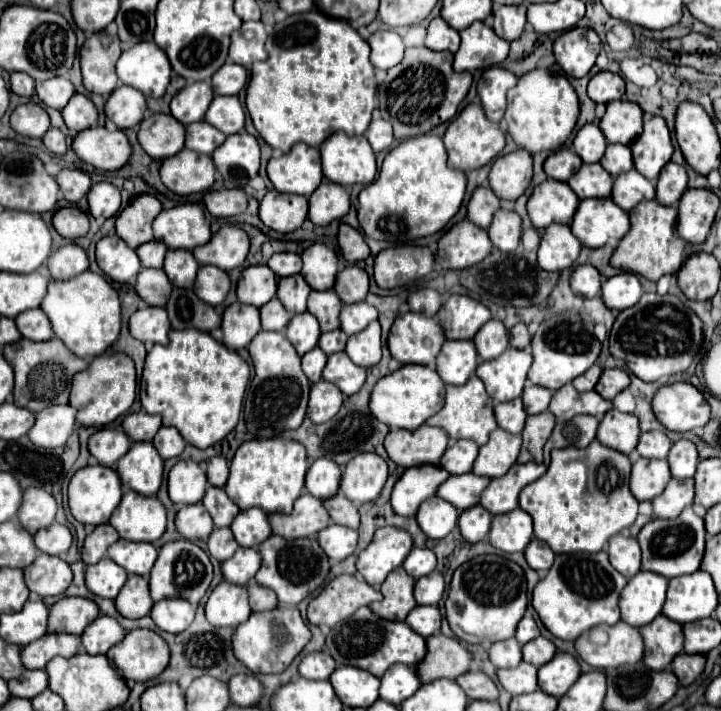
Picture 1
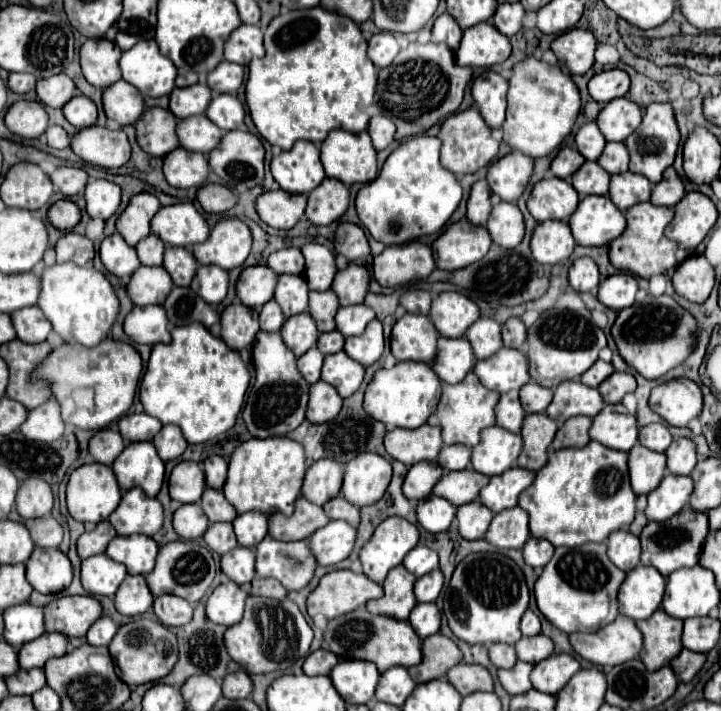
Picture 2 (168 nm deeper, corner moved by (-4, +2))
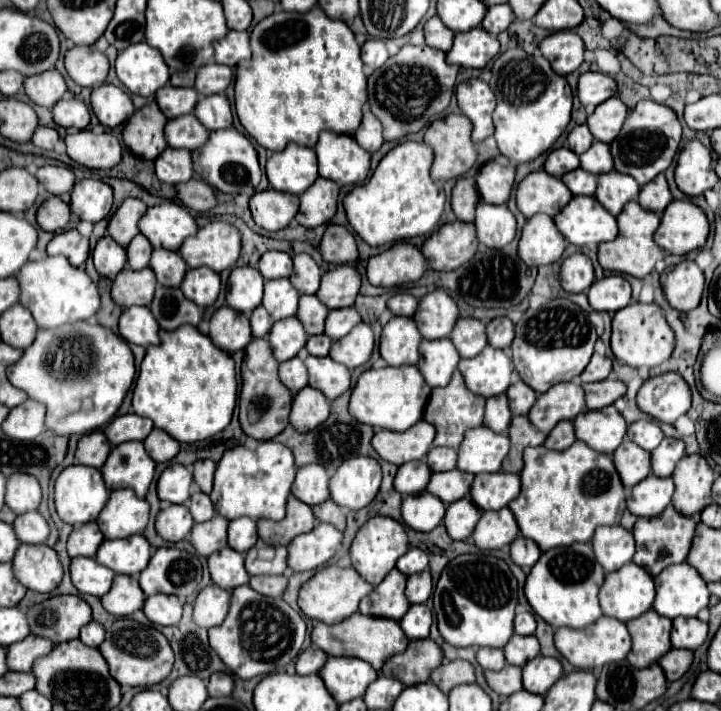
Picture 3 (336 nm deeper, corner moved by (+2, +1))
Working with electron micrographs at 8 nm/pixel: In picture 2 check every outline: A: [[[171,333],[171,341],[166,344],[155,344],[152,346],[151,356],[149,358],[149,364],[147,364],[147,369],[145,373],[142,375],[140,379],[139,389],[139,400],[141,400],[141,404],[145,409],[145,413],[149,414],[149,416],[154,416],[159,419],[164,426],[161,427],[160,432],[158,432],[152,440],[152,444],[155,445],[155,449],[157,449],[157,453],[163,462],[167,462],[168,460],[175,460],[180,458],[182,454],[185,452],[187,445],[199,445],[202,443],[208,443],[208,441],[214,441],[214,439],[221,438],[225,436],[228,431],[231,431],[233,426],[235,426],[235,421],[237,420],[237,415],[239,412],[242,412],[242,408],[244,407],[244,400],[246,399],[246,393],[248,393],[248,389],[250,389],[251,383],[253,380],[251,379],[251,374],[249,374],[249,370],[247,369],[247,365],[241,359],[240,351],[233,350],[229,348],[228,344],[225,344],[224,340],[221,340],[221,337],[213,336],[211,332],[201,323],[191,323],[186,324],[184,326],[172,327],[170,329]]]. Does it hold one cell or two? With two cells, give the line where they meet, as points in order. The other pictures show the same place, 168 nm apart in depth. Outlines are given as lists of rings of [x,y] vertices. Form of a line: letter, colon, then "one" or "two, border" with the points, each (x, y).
A: two, border (164, 425), (169, 423), (176, 425), (181, 430), (182, 436), (188, 444)

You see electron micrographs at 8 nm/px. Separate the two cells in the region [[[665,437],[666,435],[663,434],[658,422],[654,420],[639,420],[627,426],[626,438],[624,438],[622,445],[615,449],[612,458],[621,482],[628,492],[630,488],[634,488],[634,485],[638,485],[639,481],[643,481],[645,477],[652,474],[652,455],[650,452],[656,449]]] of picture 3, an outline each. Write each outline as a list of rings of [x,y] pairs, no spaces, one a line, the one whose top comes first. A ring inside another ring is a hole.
[[[639,420],[627,426],[626,439],[630,439],[645,451],[656,449],[665,437],[658,422],[654,420]]]
[[[624,438],[622,445],[619,445],[613,452],[615,469],[628,492],[630,488],[634,488],[634,485],[638,485],[639,481],[643,481],[645,477],[652,474],[651,456],[649,451],[645,451],[626,438]]]

